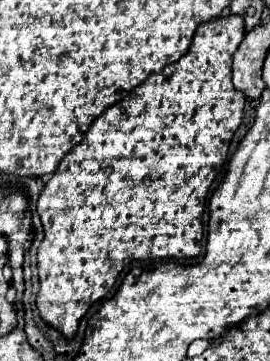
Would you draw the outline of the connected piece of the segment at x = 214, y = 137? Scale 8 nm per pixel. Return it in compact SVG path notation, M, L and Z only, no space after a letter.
M229 16L229 18L219 18L213 22L207 22L199 26L195 32L195 38L191 42L189 52L175 64L165 66L159 74L151 74L143 84L139 84L127 98L123 98L119 104L107 108L87 130L83 136L81 144L77 144L57 166L55 174L51 180L45 184L39 200L37 200L37 212L41 216L43 228L45 228L45 238L37 250L37 270L39 270L39 294L37 294L37 310L43 322L53 326L57 332L61 332L67 340L75 338L79 320L85 316L89 306L101 298L105 298L119 274L131 264L131 262L143 262L143 260L185 260L185 258L197 258L203 248L203 210L207 202L207 194L211 190L211 184L221 176L225 164L227 164L227 154L229 154L229 144L243 120L243 108L245 108L245 96L241 92L233 90L231 82L231 60L245 36L245 26L239 16Z

